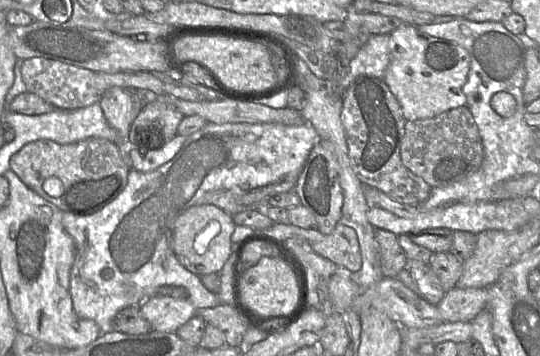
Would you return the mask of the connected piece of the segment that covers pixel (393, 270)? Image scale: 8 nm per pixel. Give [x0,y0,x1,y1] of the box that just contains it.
[374,229,408,277]

